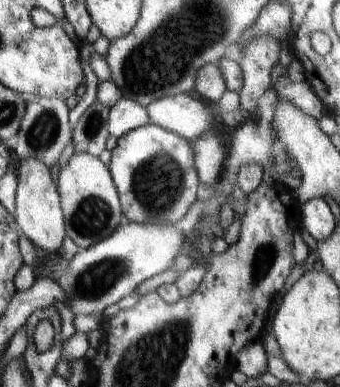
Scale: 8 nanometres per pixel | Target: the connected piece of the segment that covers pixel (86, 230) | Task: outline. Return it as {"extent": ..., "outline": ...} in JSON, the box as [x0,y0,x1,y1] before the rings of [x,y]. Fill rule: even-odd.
{"extent":[55,151,125,249],"outline":[[[74,151],[68,163],[55,176],[61,209],[65,217],[65,233],[73,243],[76,243],[79,249],[87,249],[107,239],[114,233],[115,228],[121,225],[120,223],[125,223],[125,217],[123,217],[123,210],[120,206],[120,199],[112,180],[110,169],[101,162],[100,158],[85,152]]]}

